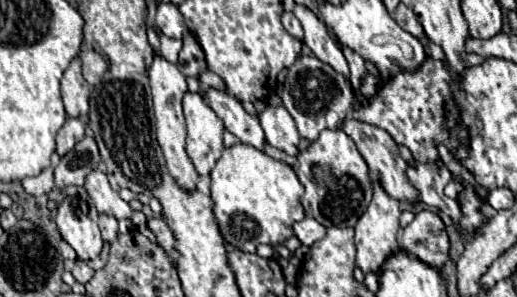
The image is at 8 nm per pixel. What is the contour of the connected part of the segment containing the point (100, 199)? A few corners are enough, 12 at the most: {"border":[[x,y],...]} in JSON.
{"border":[[101,170],[87,176],[85,188],[99,214],[117,220],[133,210],[109,186]]}

